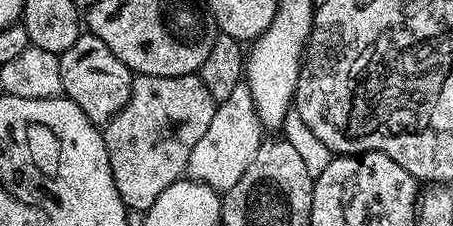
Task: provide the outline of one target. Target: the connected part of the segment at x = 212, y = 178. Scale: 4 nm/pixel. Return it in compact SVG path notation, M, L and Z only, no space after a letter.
M241 83L233 87L233 95L229 95L229 99L216 104L213 120L189 155L186 176L216 191L231 189L233 183L245 175L245 167L253 163L253 155L257 155L264 140L265 130L255 110L253 95L247 84Z

